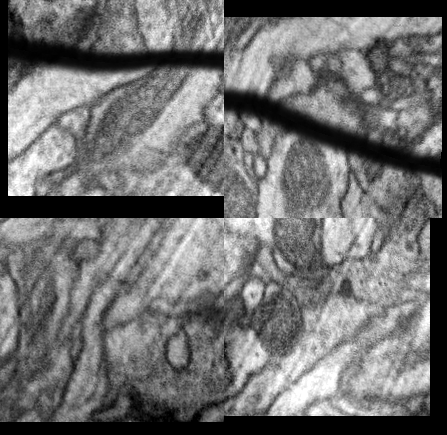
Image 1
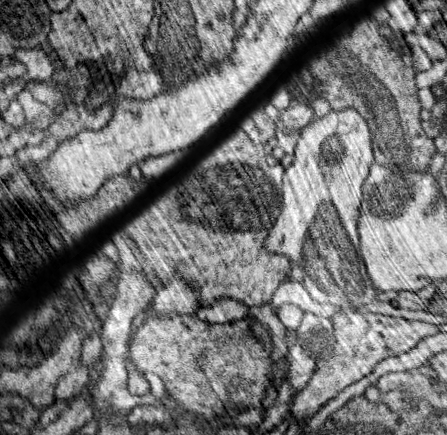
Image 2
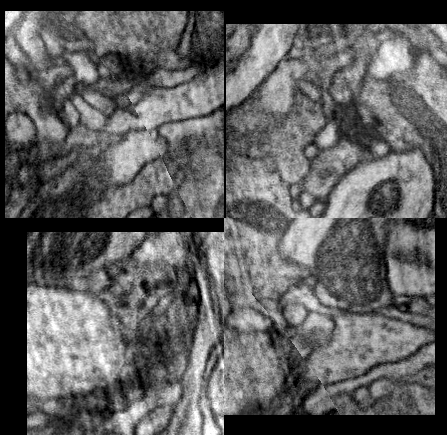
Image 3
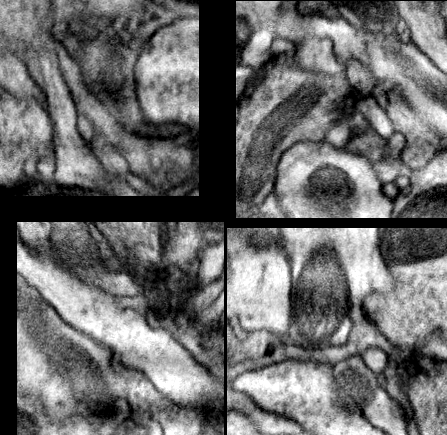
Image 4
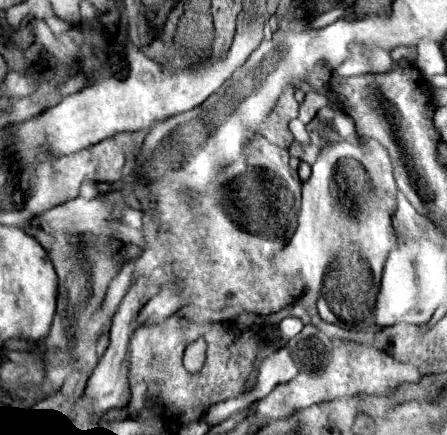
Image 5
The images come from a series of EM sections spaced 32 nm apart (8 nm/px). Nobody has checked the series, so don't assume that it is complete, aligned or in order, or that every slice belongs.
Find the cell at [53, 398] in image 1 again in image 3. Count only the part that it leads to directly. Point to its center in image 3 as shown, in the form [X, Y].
[154, 425]

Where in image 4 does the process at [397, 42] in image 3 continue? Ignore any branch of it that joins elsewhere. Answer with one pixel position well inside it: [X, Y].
[317, 55]

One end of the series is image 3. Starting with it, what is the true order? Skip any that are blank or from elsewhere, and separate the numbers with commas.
3, 2, 4, 5, 1

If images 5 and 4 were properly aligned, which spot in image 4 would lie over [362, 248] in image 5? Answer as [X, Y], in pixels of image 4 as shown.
[310, 256]

